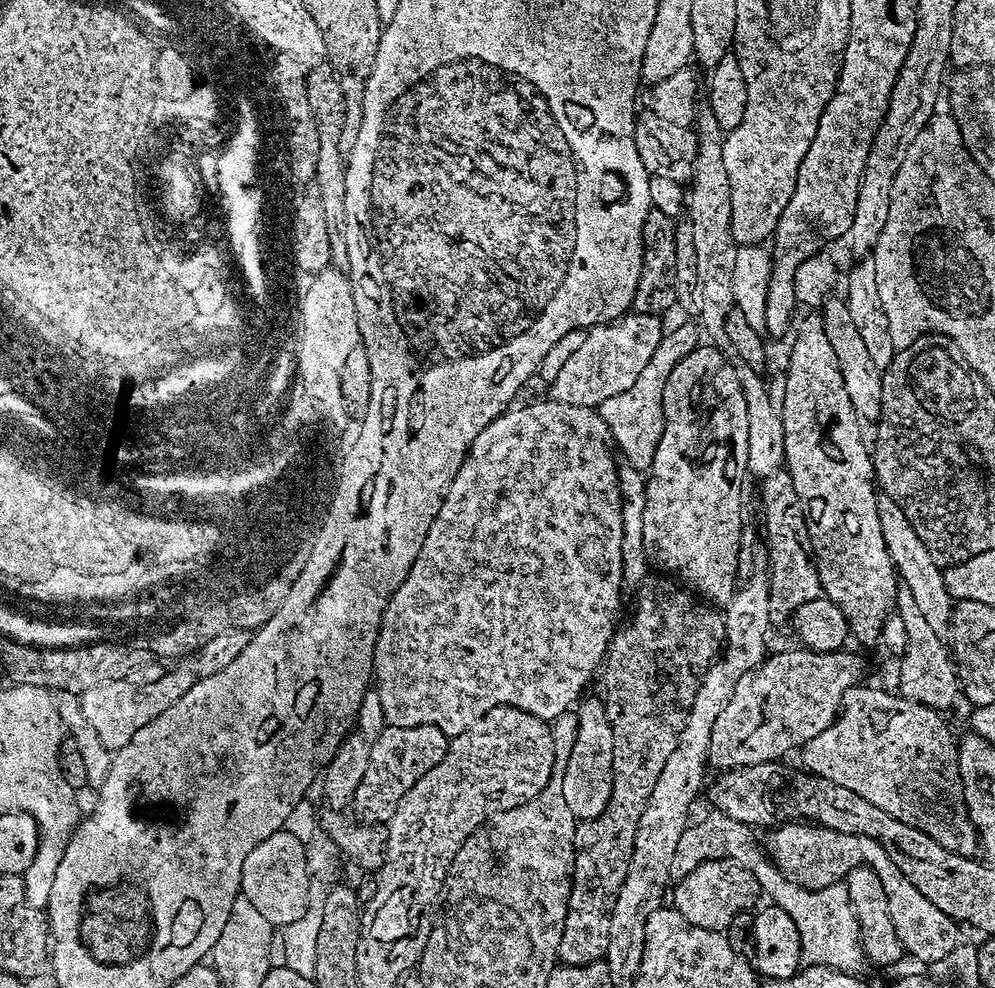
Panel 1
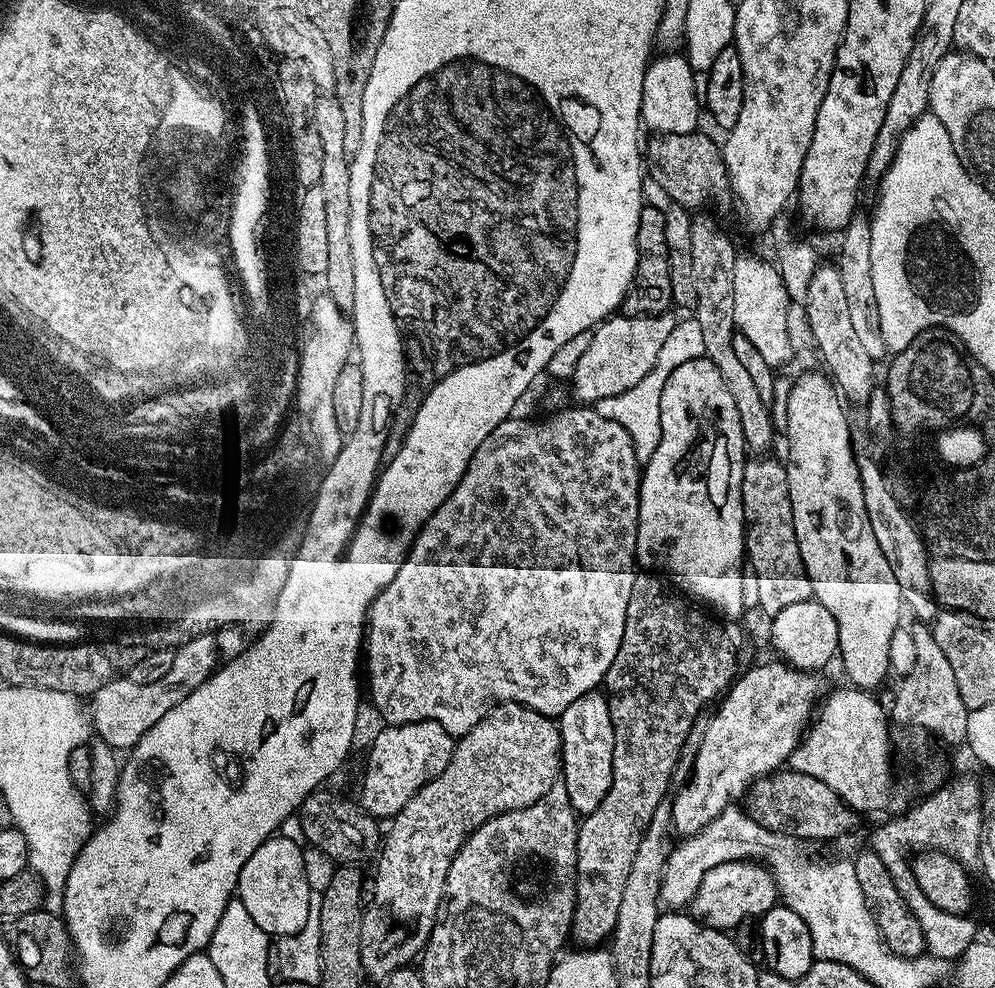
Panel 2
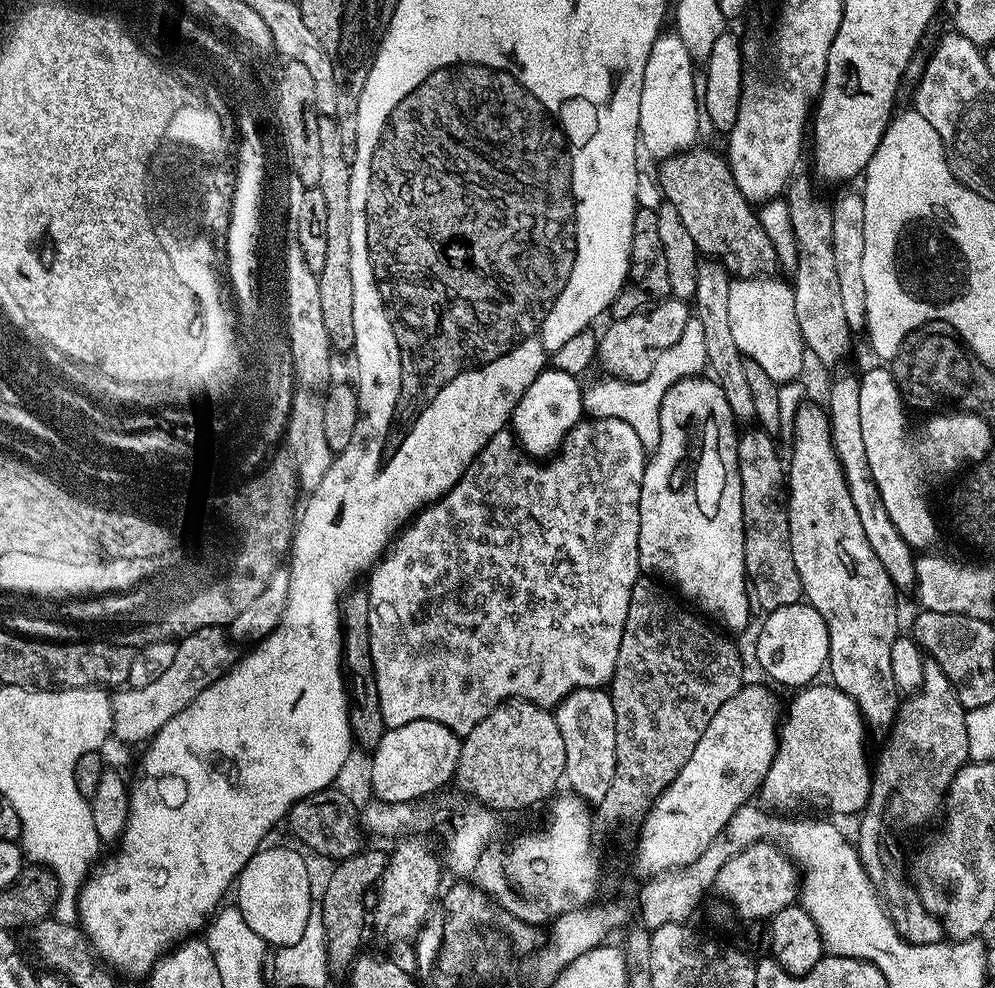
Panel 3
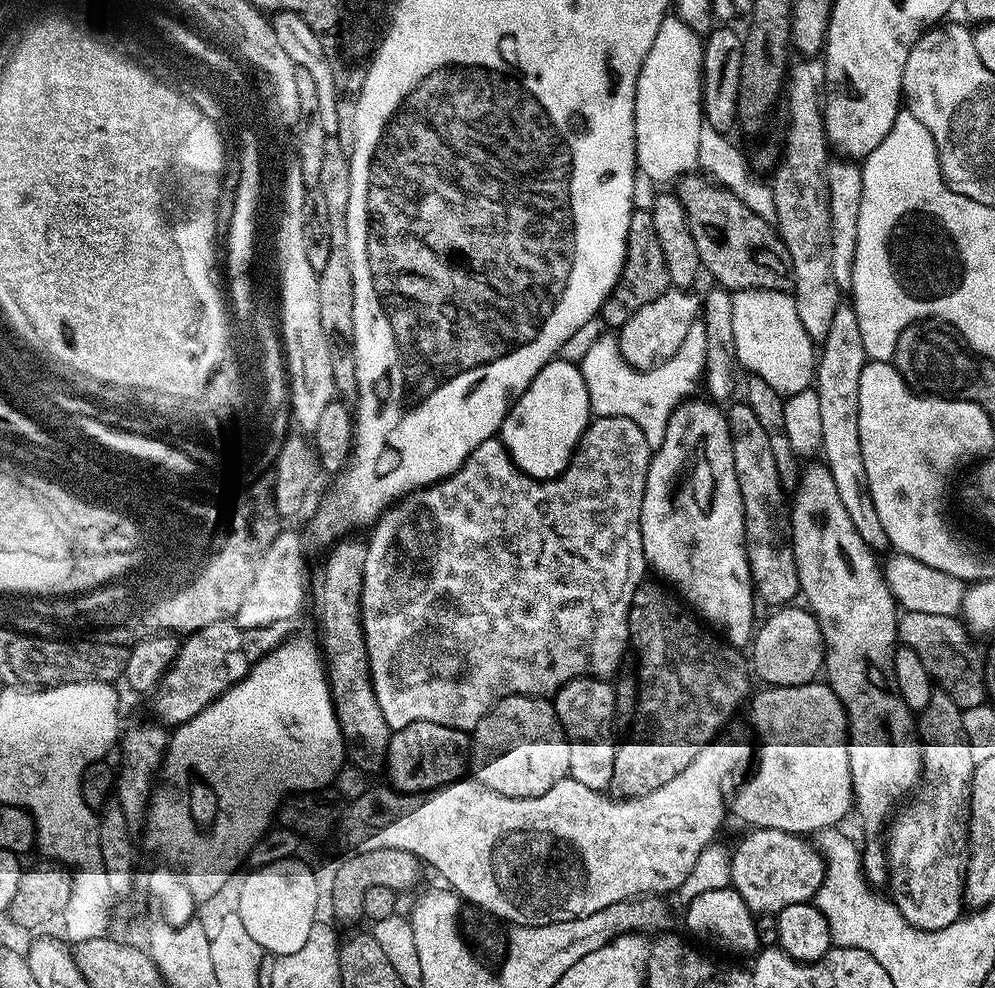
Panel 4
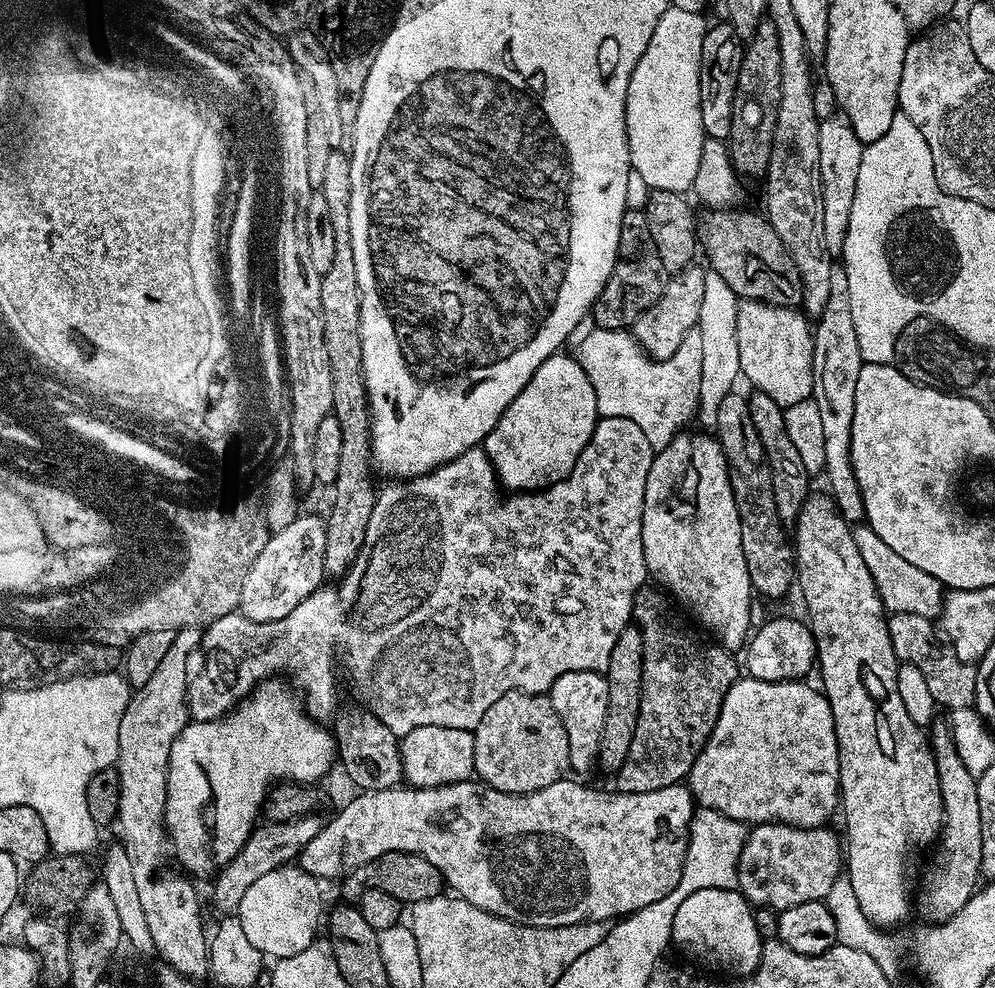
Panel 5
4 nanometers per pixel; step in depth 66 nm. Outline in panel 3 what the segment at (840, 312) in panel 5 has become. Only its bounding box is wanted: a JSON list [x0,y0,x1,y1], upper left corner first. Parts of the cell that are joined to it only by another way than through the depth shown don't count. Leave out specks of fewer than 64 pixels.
[826,375,916,589]

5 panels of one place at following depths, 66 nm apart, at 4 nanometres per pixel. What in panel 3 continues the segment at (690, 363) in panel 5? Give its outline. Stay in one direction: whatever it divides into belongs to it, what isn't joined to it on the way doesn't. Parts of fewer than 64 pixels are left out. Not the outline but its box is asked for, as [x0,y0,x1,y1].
[583,318,708,453]

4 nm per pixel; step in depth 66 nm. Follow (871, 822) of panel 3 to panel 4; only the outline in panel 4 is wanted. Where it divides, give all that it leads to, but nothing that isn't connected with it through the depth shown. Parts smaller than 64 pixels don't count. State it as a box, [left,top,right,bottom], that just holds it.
[886,690,978,932]

